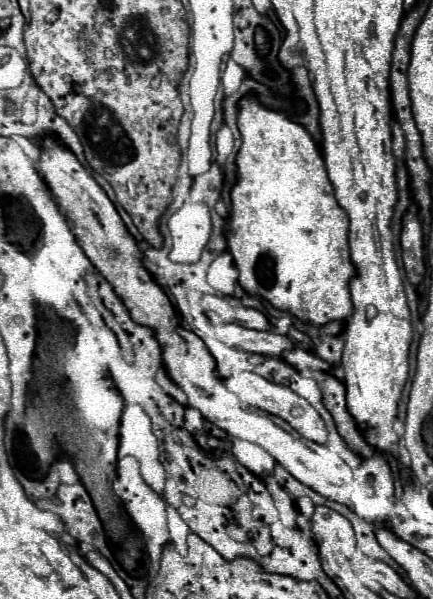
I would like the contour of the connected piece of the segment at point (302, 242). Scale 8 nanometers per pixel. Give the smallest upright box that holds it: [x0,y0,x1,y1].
[228,96,356,324]

